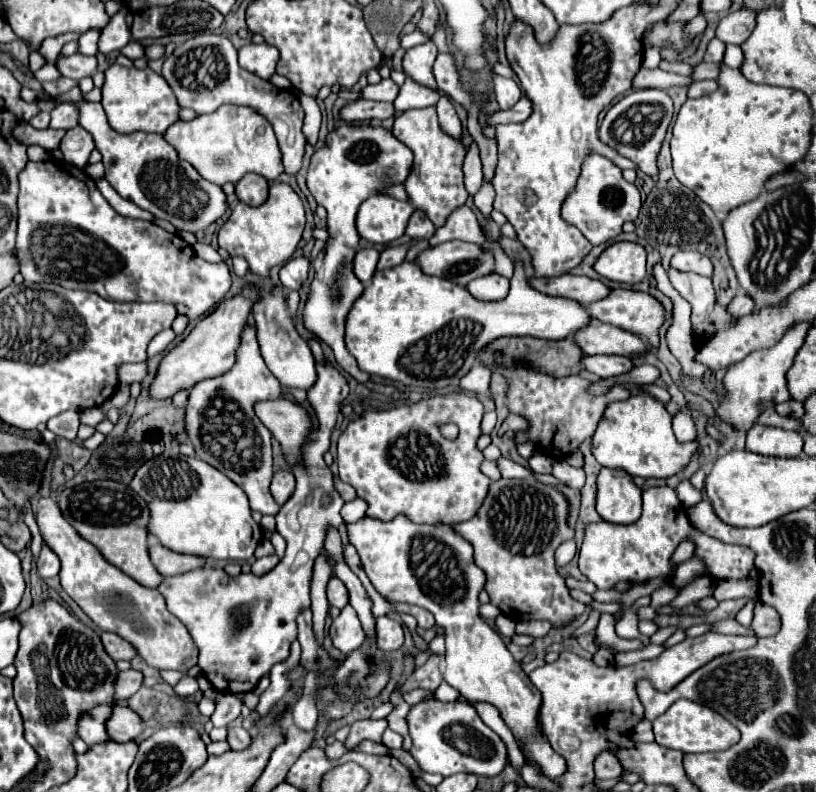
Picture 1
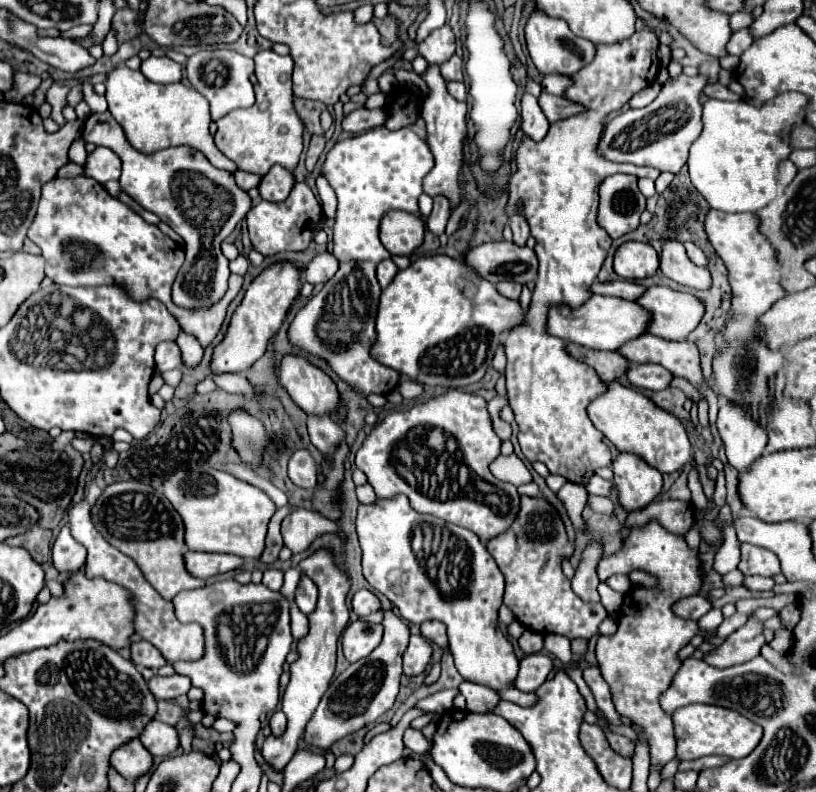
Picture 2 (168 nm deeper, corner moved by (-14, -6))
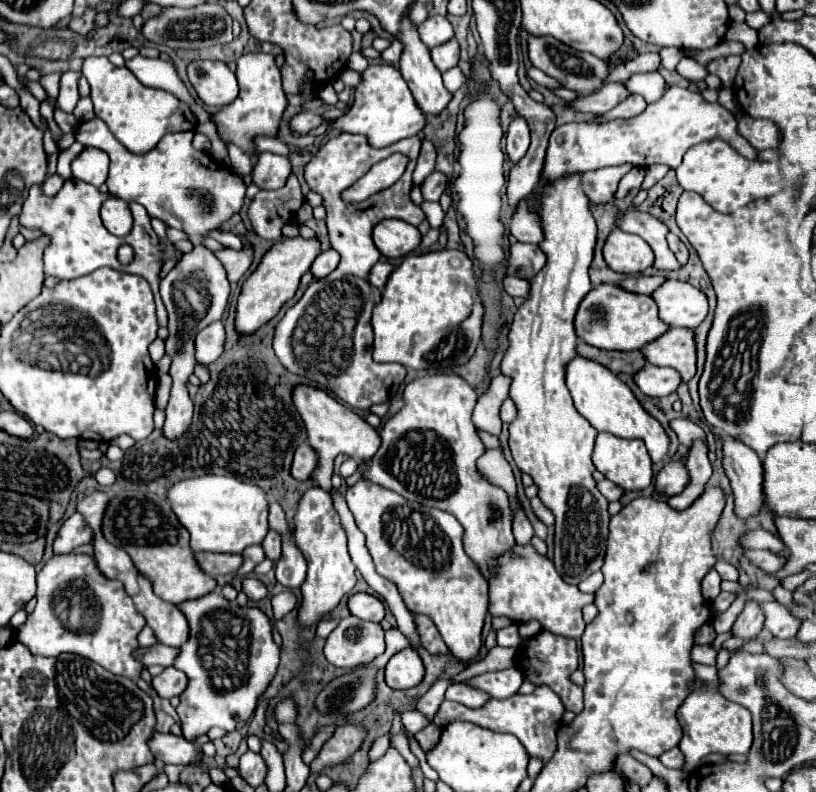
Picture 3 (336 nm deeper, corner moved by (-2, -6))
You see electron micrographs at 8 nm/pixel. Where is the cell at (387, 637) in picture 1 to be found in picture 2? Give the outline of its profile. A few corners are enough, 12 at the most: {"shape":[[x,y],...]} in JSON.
{"shape":[[411,635],[403,673],[419,675],[431,661],[431,643]]}

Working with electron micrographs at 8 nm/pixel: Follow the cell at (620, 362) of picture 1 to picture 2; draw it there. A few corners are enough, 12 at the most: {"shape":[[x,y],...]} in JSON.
{"shape":[[629,365],[627,381],[639,389],[665,389],[671,373],[661,365]]}

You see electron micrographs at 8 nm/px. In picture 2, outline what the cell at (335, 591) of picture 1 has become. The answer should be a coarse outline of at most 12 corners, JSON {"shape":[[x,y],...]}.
{"shape":[[359,589],[351,607],[359,617],[379,611],[379,599]]}

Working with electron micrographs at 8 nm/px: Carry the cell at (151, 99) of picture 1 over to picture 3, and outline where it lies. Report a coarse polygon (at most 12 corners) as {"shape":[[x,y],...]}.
{"shape":[[85,57],[95,115],[133,153],[197,127],[187,103]]}

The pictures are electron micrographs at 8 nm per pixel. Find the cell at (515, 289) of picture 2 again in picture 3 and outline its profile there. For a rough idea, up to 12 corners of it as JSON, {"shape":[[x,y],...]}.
{"shape":[[505,277],[503,287],[511,297],[527,297],[527,279]]}

